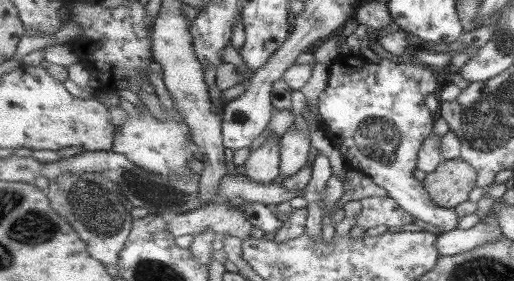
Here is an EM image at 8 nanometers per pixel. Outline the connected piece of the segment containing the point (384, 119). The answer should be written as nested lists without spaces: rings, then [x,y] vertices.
[[[338,54],[330,66],[328,87],[319,99],[318,111],[324,119],[323,128],[328,137],[337,144],[338,151],[344,155],[351,169],[369,176],[372,182],[386,190],[387,196],[392,197],[402,209],[414,215],[414,218],[438,228],[440,233],[456,229],[460,225],[459,213],[454,208],[438,206],[428,194],[424,183],[414,177],[414,171],[419,165],[420,150],[435,130],[437,115],[428,109],[424,101],[426,95],[438,89],[436,71],[428,69],[428,65],[415,59],[415,56],[410,58],[406,55],[400,56],[399,62],[384,58],[372,63],[361,55]]]

